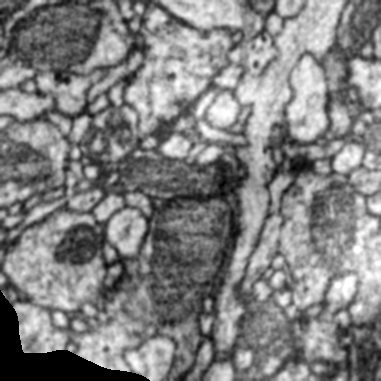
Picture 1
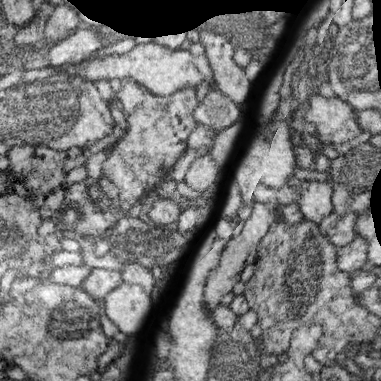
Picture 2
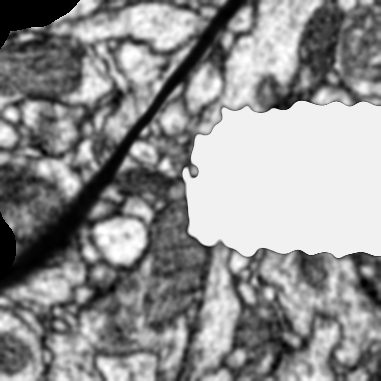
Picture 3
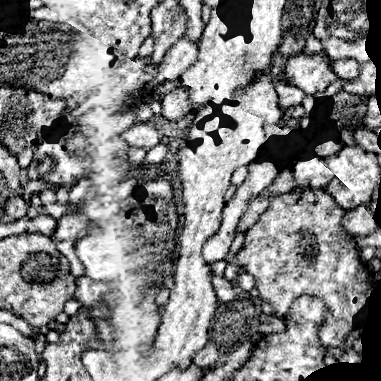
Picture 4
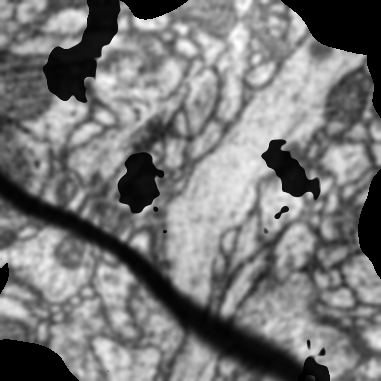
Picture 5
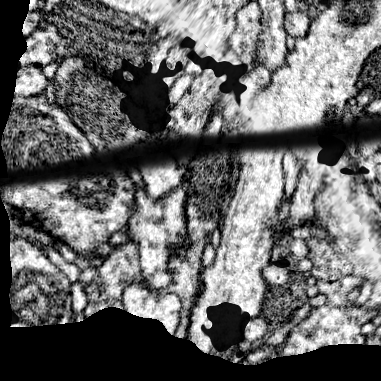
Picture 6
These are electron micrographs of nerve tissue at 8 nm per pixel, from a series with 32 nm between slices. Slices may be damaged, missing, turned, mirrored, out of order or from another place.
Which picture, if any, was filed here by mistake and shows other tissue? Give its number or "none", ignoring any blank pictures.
none

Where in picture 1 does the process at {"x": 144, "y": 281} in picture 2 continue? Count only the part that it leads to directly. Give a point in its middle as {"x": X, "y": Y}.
{"x": 138, "y": 200}

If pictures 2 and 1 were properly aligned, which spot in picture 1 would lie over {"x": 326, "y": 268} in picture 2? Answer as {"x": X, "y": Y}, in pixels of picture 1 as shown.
{"x": 355, "y": 214}

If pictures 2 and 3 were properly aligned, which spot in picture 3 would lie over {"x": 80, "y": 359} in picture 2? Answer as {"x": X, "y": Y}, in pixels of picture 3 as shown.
{"x": 54, "y": 287}

